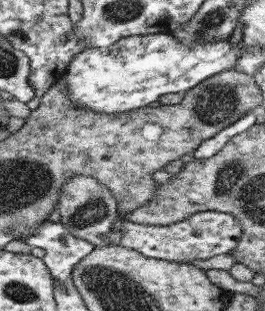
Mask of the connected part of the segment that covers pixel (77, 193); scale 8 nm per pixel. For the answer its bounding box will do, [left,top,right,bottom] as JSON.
[58,176,117,247]

